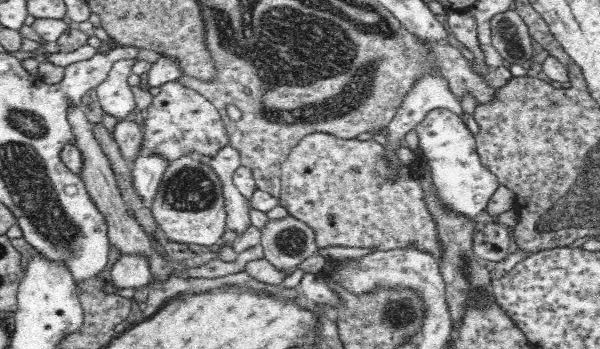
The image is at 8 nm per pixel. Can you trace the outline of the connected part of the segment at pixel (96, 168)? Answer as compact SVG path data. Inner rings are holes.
M69 102L67 121L71 125L72 138L75 139L76 143L75 146L81 152L83 159L79 176L83 180L83 183L85 183L85 190L87 190L91 201L95 204L99 212L101 212L105 223L107 223L107 236L109 237L110 244L114 244L123 255L131 254L131 252L148 254L153 277L157 277L157 279L169 277L173 270L177 269L176 263L171 259L165 260L155 253L155 250L153 250L149 243L146 230L137 222L137 219L133 219L133 216L129 214L108 156L103 153L103 148L99 145L97 136L93 131L93 125L89 123L87 117L85 117L85 113L81 111L79 104Z

